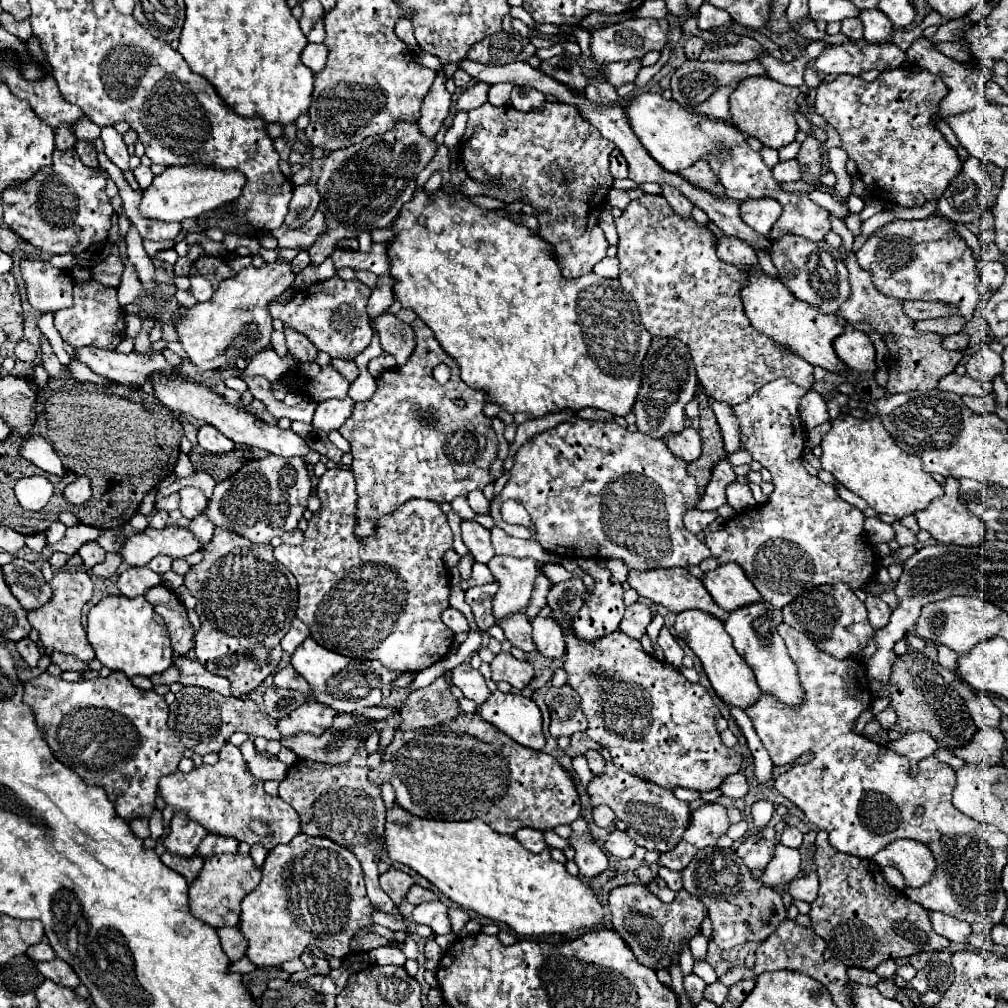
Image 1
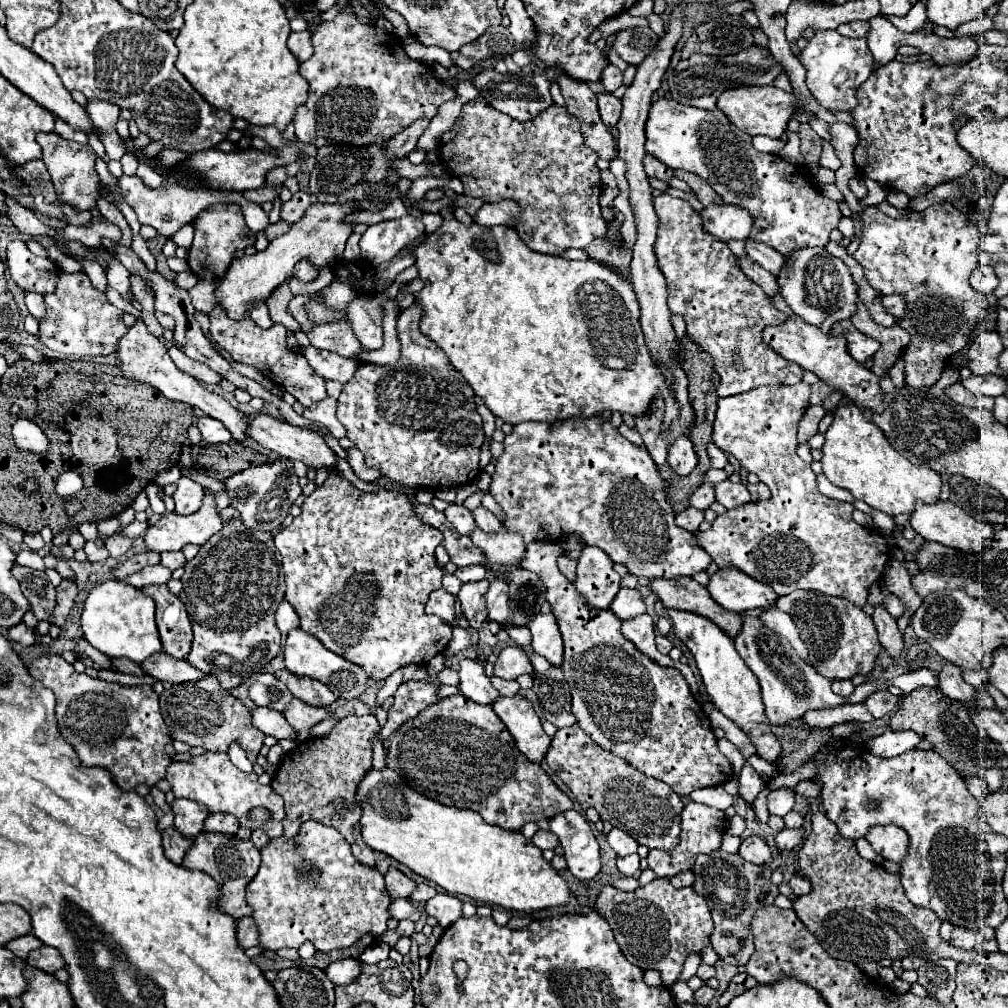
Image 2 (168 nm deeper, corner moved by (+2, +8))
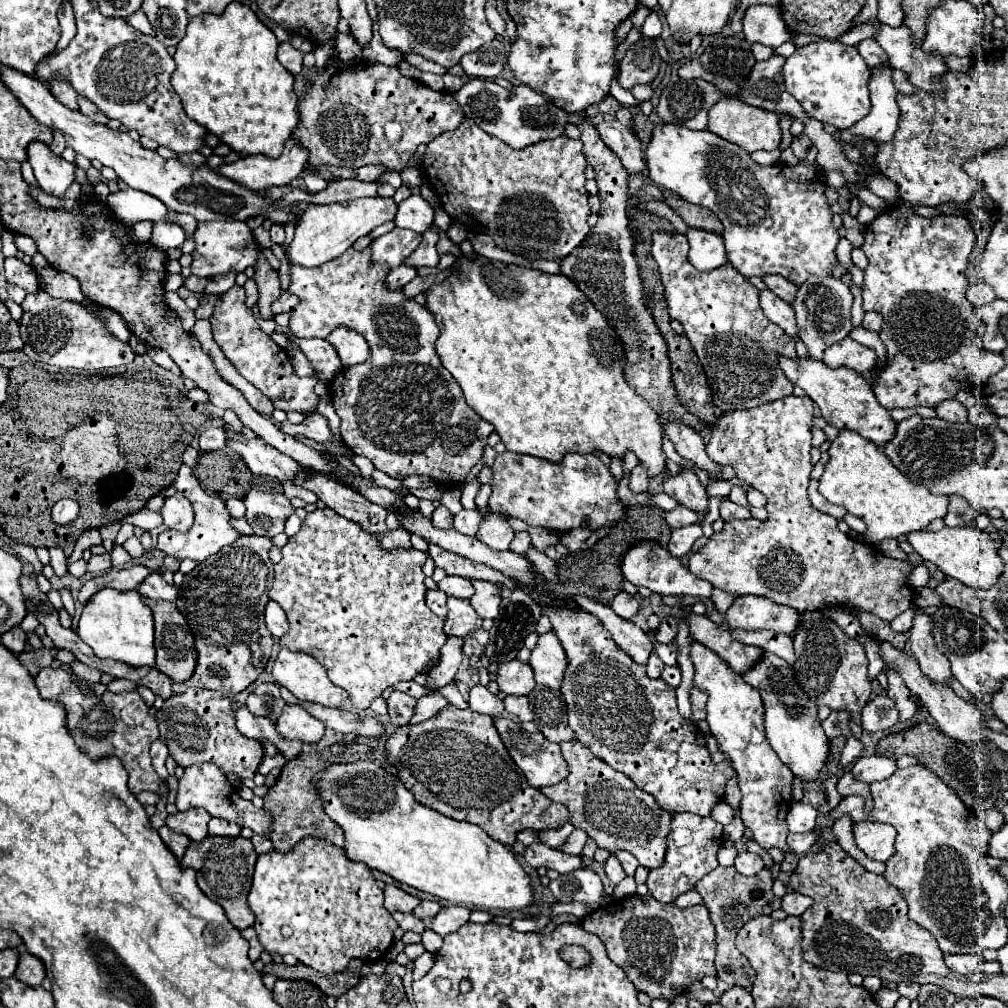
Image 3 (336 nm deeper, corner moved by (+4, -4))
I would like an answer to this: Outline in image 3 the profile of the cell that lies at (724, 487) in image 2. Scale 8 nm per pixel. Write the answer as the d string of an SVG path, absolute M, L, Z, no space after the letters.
M724 499L720 505L720 519L722 521L732 521L732 519L750 519L750 511L732 503L730 499Z

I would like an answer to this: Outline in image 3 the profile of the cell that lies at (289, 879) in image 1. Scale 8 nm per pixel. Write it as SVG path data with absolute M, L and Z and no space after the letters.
M304 837L288 853L268 851L258 855L252 889L248 893L250 909L256 915L254 929L268 953L292 953L300 963L328 975L344 971L350 959L378 961L386 955L398 927L394 917L384 909L384 893L378 889L372 871L362 863L346 859L344 851L326 839Z

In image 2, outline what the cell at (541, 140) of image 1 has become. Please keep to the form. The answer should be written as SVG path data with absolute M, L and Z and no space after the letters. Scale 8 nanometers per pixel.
M476 99L464 105L452 131L442 135L440 163L446 165L454 177L464 183L464 195L480 197L486 203L502 199L514 199L522 207L522 219L514 229L522 241L538 253L562 255L568 249L584 249L590 241L602 239L608 231L606 221L600 215L598 197L602 193L600 169L596 167L598 155L584 143L580 133L580 121L568 113L566 107L550 105L538 117L530 121L514 121L496 111L484 99Z

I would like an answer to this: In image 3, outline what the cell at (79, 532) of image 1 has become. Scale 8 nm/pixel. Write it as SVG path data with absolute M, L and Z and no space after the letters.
M60 547L50 549L50 565L52 565L52 569L54 569L54 573L58 577L66 575L66 569L68 569L66 567L66 555L64 555L64 551Z

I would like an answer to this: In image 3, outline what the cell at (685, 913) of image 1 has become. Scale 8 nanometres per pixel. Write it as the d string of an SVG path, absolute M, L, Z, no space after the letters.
M630 895L586 915L582 929L598 935L606 945L608 957L624 969L638 991L652 999L672 1001L704 975L716 975L716 933L704 905L680 909L674 903L664 905L650 895Z

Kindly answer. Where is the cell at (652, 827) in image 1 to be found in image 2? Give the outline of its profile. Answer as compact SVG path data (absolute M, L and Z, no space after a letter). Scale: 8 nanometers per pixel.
M578 725L558 729L546 753L546 763L572 789L582 811L596 807L602 821L610 821L612 827L628 831L648 849L670 851L678 845L680 813L684 809L682 797L668 789L664 781L646 777L620 757L604 751Z

